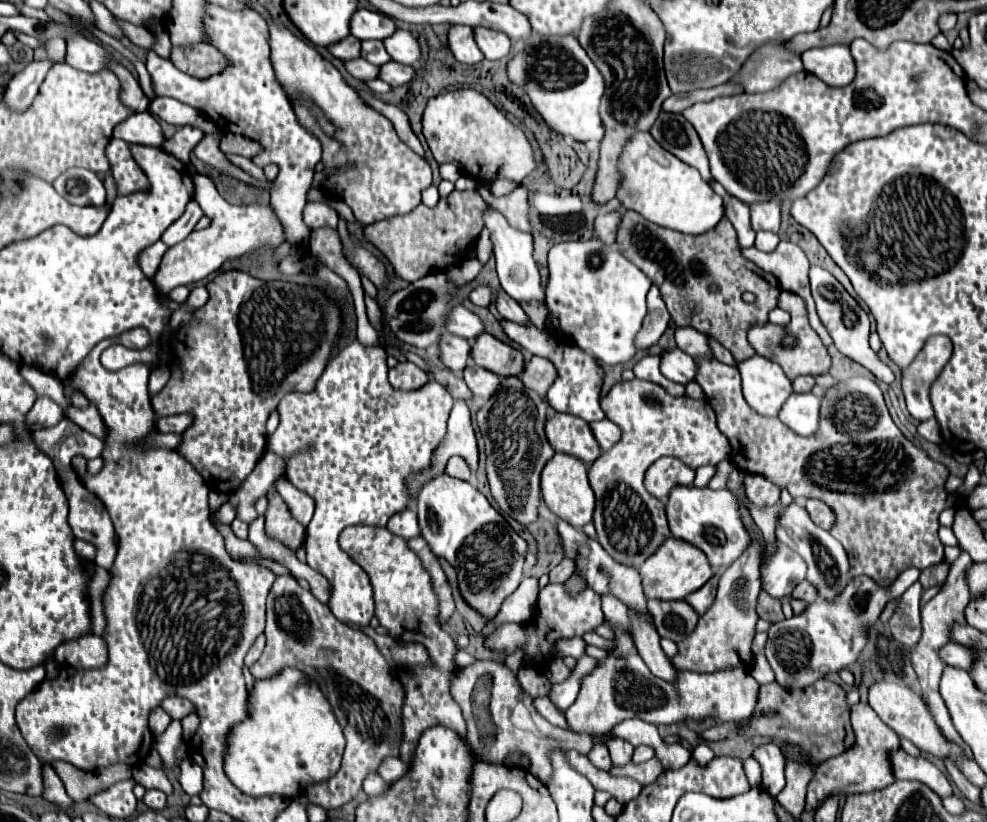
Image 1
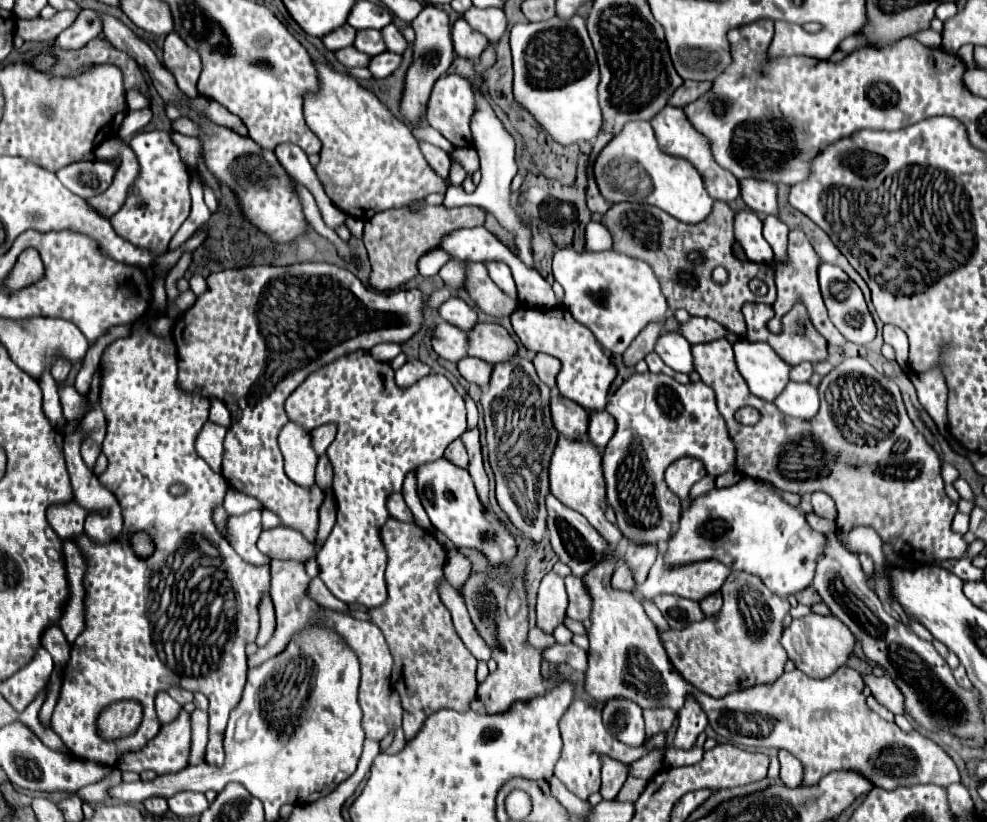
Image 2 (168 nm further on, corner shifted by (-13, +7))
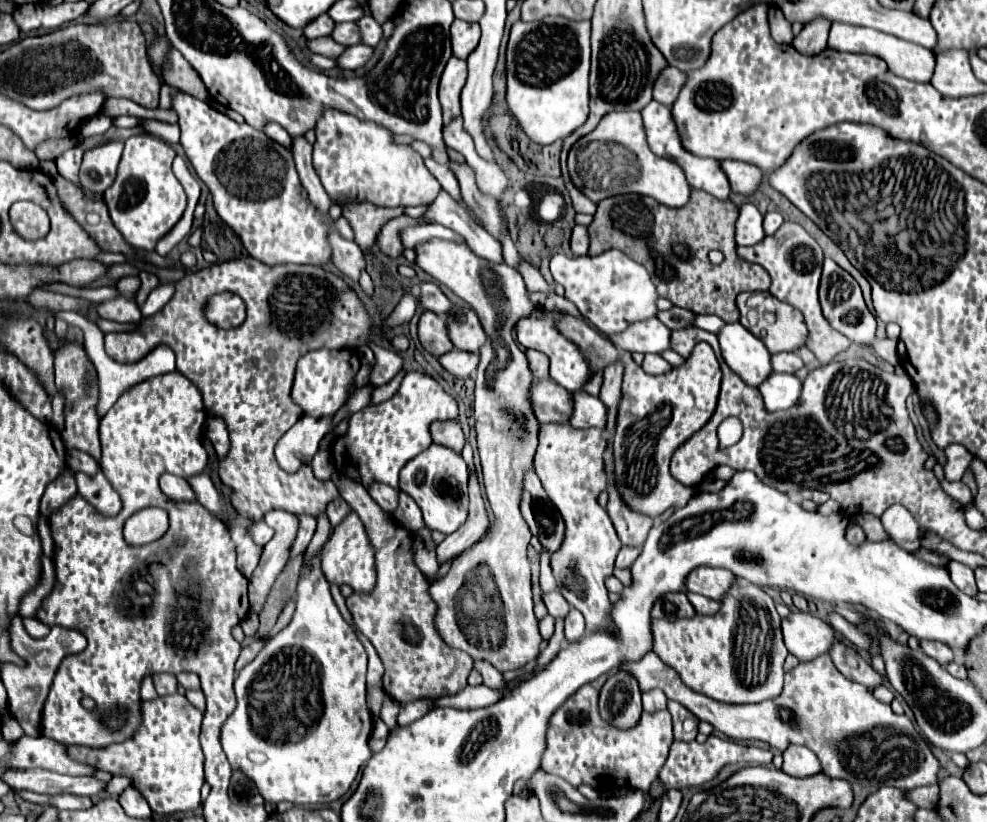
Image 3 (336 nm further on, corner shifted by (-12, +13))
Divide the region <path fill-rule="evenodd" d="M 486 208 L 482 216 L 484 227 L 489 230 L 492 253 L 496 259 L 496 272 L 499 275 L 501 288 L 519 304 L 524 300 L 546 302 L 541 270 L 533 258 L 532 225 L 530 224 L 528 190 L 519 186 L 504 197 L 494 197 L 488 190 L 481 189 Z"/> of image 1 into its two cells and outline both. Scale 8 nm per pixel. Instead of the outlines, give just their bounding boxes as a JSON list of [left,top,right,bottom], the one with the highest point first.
[[481,185,532,232],[482,206,546,304]]

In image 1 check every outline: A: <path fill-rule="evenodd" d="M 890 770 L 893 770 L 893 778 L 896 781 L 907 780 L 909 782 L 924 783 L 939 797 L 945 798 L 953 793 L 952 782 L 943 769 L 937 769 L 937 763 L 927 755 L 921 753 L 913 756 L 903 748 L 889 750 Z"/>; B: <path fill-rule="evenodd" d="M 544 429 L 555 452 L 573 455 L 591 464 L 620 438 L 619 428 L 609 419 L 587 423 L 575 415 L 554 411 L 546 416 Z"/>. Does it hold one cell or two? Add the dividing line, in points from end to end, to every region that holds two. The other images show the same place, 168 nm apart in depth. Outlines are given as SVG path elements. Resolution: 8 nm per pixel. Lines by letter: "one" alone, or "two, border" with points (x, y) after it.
A: one
B: two, border (589, 423), (588, 427), (592, 432), (592, 437), (601, 451)

